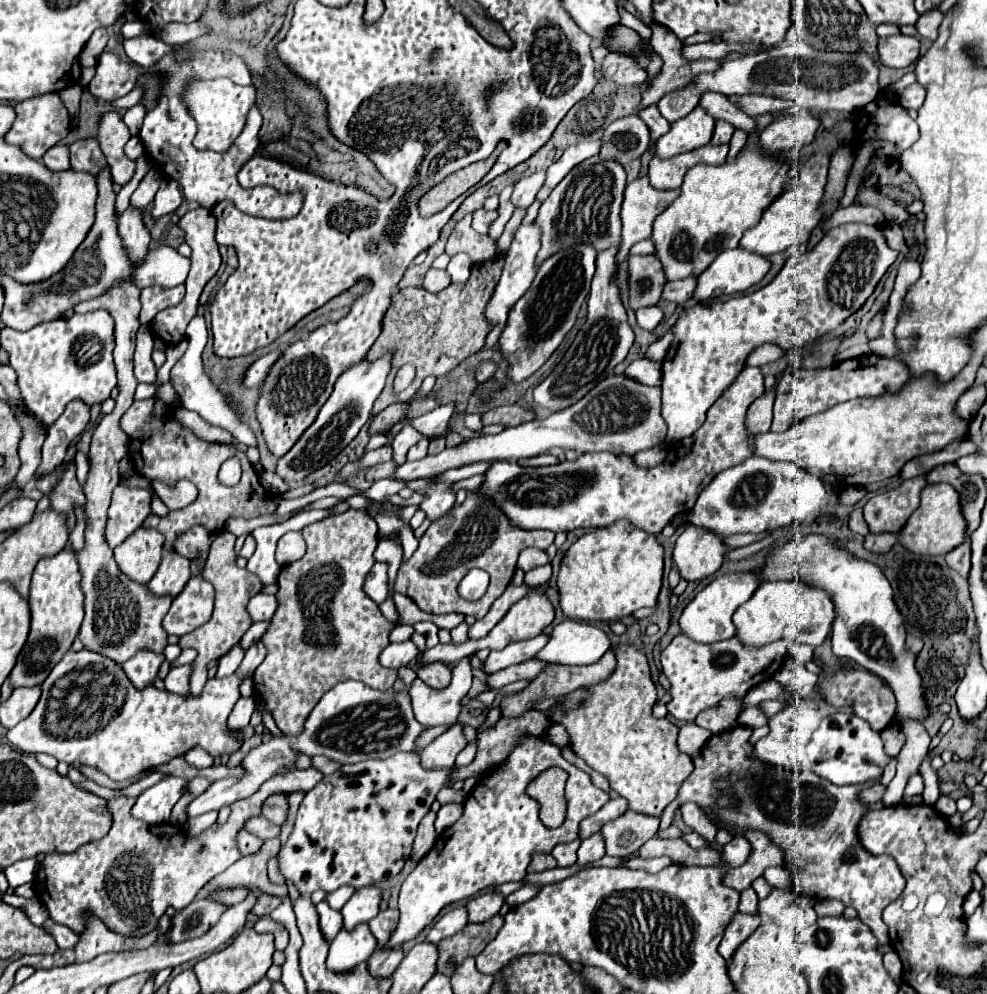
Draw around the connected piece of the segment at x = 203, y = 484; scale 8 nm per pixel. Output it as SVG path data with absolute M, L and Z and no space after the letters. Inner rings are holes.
M156 398L136 400L130 406L130 410L122 416L122 428L130 436L130 460L132 460L136 474L146 476L146 478L158 478L168 484L174 484L176 480L186 478L186 480L194 482L200 490L200 496L192 506L188 506L180 512L172 512L166 518L158 518L152 514L144 522L146 528L156 528L166 536L164 552L174 552L172 542L176 540L176 536L190 530L196 524L206 526L210 532L220 532L230 516L254 518L254 516L270 514L276 510L276 502L266 492L284 494L290 490L288 484L282 482L282 478L276 472L264 470L258 480L258 474L252 468L246 454L240 452L234 444L204 442L176 418L174 408L168 408L166 414L158 416L158 414L154 414L154 406L156 406ZM230 456L238 456L242 462L242 478L236 486L224 486L218 480L218 470L220 470L222 462L228 460Z

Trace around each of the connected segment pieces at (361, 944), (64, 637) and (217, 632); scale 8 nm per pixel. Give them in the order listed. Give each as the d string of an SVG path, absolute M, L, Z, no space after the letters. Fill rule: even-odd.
M358 924L352 930L342 928L330 944L328 968L334 972L352 970L358 962L366 962L376 950L376 938L368 924Z
M66 546L56 556L42 558L38 562L30 586L30 610L32 610L30 636L18 656L14 670L10 672L10 680L14 688L42 684L50 674L50 670L70 650L84 618L84 594L80 588L80 580L82 574L72 546Z
M226 530L220 532L216 536L216 540L212 542L212 546L210 546L206 568L202 572L202 576L206 580L210 580L216 588L216 602L214 602L214 612L212 612L210 622L206 622L206 626L202 626L202 628L198 628L198 630L194 630L194 632L180 638L182 648L198 650L198 658L194 660L194 674L192 674L192 680L190 680L192 696L200 696L200 692L202 692L206 680L208 680L208 662L220 660L234 644L238 644L238 640L250 628L252 618L246 610L246 604L252 596L256 596L264 588L264 584L260 582L258 576L250 574L248 570L240 570L234 564L234 544L232 542L236 542L236 536L232 536Z

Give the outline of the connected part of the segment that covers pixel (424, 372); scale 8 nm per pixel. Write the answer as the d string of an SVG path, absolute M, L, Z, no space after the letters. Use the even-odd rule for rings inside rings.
M496 254L488 262L476 262L472 266L470 278L464 284L450 284L438 294L432 294L424 288L404 288L394 294L392 304L384 318L382 332L366 356L374 360L374 358L380 358L386 350L394 350L392 378L388 374L386 388L382 390L382 394L374 404L374 410L372 410L374 414L382 412L386 406L394 402L406 402L412 394L416 394L416 390L420 388L426 376L448 374L458 362L462 362L466 356L470 356L472 352L478 352L484 346L486 336L492 330L492 326L486 322L484 310L498 284L502 266L504 266L504 254ZM408 362L416 366L416 378L404 392L394 394L392 390L394 376L398 368Z

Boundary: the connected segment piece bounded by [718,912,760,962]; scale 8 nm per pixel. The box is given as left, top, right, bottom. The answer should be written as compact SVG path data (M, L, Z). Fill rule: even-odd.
M738 912L734 916L734 922L730 924L730 928L726 928L724 932L724 938L718 946L718 952L720 956L728 962L732 958L732 954L736 952L736 948L748 938L754 934L754 930L760 926L760 916L750 916L750 914L742 914Z

